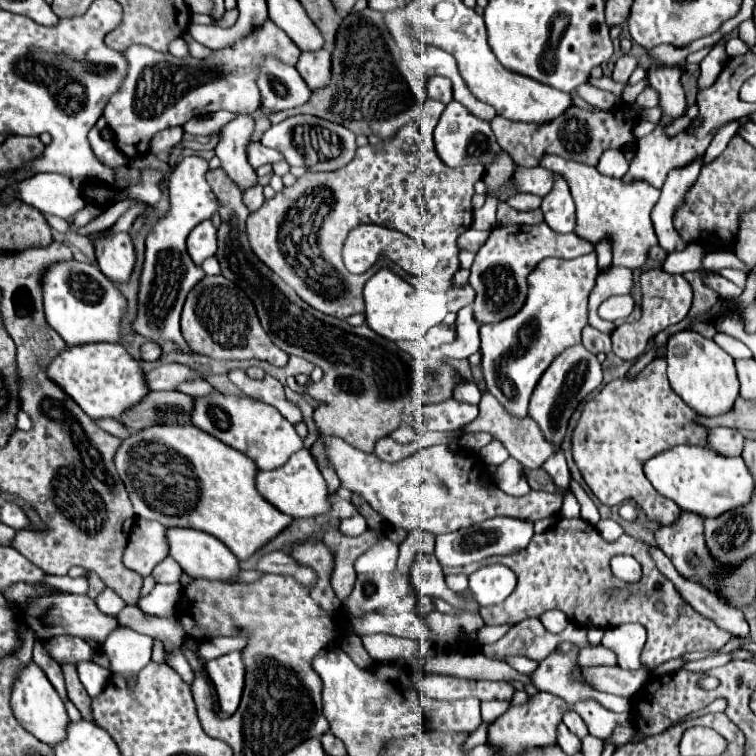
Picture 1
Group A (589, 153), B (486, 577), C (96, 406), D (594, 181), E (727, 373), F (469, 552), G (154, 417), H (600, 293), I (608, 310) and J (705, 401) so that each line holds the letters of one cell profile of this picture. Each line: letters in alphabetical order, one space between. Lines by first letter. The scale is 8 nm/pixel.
A
B
C
D
E J
F
G
H
I

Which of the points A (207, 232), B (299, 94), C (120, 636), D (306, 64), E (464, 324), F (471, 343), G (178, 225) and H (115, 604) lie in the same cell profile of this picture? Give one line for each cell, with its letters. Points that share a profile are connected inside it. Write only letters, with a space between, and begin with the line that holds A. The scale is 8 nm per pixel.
A
B
C
D
E F
G
H

